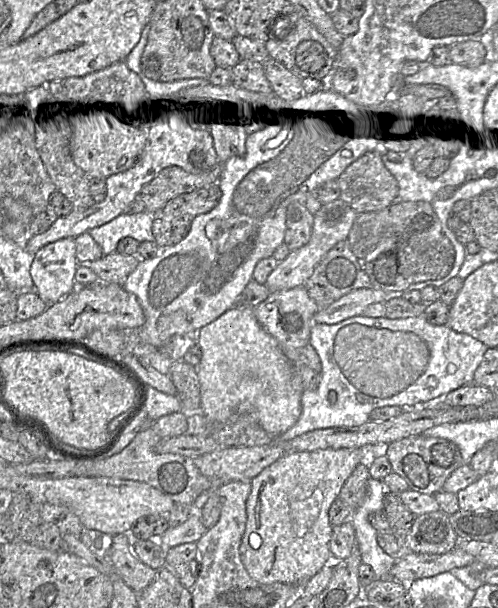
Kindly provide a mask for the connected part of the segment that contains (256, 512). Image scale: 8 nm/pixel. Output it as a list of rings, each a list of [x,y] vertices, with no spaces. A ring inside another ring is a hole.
[[[385,447],[288,453],[253,478],[246,502],[246,527],[239,547],[241,561],[250,577],[262,584],[304,585],[331,563],[330,506],[356,467],[369,463],[377,455],[385,455]]]

